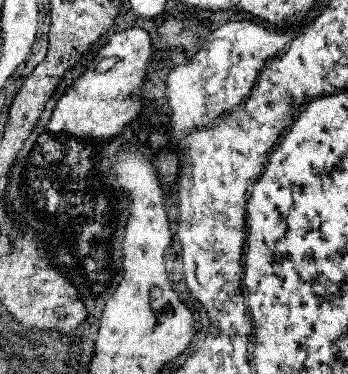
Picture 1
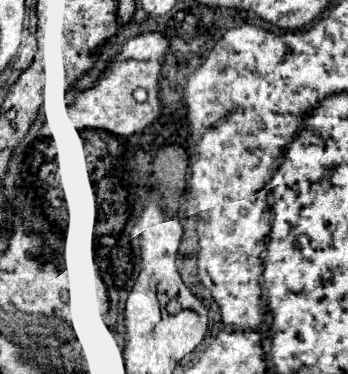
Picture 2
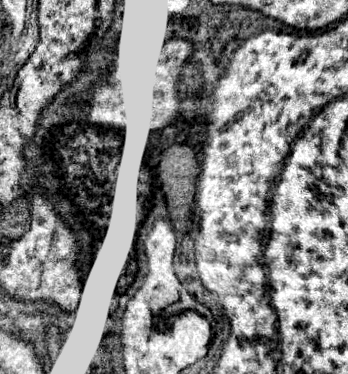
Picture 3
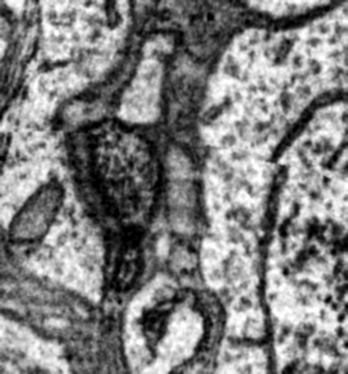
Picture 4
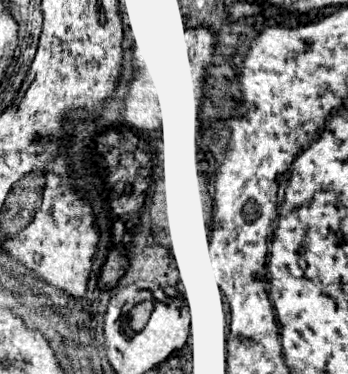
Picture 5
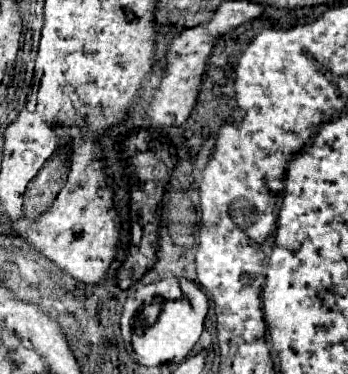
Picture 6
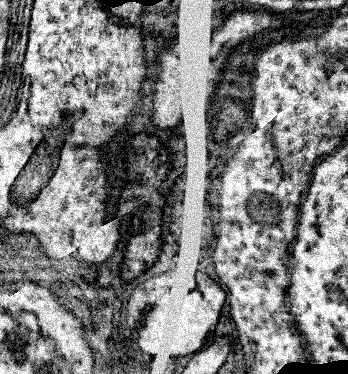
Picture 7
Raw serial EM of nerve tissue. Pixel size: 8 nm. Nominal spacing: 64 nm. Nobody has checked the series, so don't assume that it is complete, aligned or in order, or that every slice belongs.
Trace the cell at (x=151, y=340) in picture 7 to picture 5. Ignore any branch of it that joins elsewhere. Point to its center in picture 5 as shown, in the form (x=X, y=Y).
(x=166, y=333)

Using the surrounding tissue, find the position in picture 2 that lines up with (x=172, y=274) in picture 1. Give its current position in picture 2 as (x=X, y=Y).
(x=182, y=270)

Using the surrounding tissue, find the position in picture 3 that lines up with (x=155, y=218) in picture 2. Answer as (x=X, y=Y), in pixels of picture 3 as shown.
(x=163, y=218)

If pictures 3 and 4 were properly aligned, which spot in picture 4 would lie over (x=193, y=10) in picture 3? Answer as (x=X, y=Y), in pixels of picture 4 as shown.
(x=166, y=4)

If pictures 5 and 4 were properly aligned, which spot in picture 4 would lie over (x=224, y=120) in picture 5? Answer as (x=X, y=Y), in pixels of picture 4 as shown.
(x=197, y=122)

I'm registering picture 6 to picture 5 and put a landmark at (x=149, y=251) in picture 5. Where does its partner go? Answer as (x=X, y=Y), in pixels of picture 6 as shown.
(x=164, y=249)

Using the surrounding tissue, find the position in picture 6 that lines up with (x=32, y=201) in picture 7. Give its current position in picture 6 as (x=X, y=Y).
(x=52, y=196)

